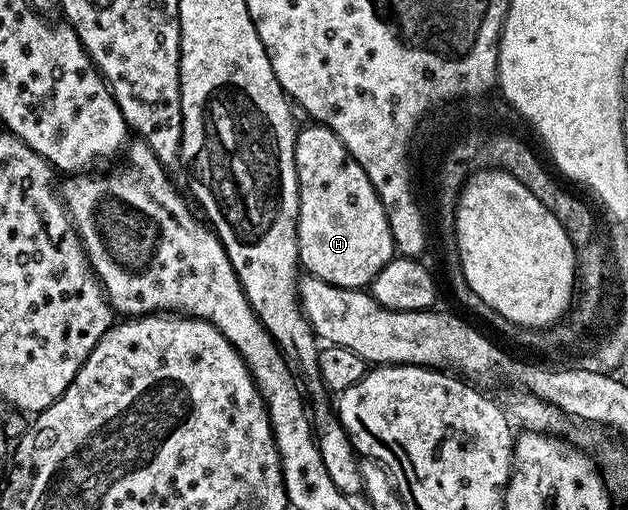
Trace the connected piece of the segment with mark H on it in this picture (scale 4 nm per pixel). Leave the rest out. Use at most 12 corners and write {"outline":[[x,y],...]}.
{"outline":[[295,136],[299,266],[363,289],[396,258],[365,169]]}

